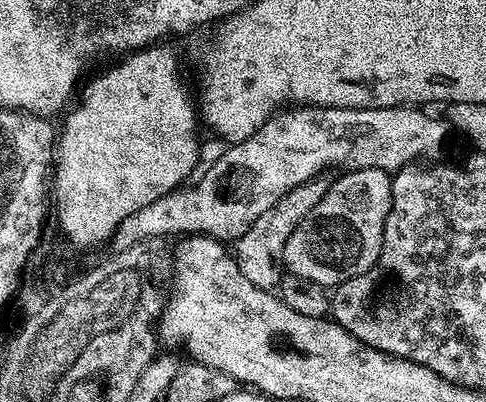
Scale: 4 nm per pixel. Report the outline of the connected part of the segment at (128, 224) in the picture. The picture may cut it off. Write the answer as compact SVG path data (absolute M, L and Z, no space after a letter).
M288 106L283 110L277 111L271 116L262 127L250 134L250 138L246 138L242 142L237 144L228 144L225 147L225 152L209 166L204 172L204 177L197 182L193 188L184 188L188 186L176 186L172 192L167 193L165 196L158 198L157 201L150 202L146 206L142 206L142 210L138 210L134 214L130 214L123 220L119 226L116 227L116 232L112 236L110 241L111 247L114 246L120 251L120 254L127 253L128 249L134 247L140 240L150 239L154 236L161 236L163 238L170 238L170 236L176 236L175 238L183 238L189 234L199 234L201 236L211 236L213 240L221 242L235 242L243 232L249 228L251 224L260 217L263 212L270 210L270 206L274 206L274 202L278 202L278 198L282 198L282 194L286 194L286 190L294 190L294 186L299 184L306 184L309 180L317 179L327 168L343 169L347 166L349 169L357 168L382 168L385 170L395 170L403 168L405 164L411 164L419 161L421 158L432 158L436 151L444 144L444 139L447 138L450 128L443 119L435 120L432 116L427 116L427 111L421 110L416 106L401 106L399 108L313 108L311 106Z

